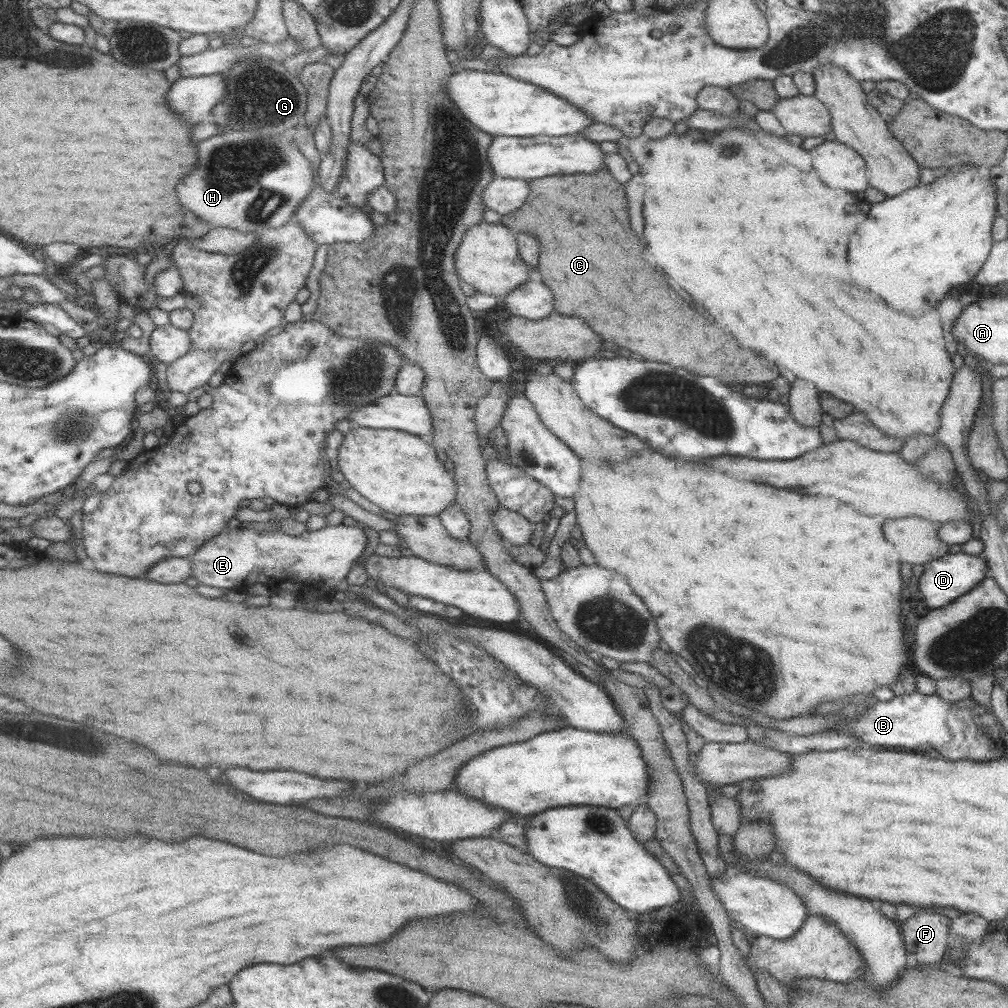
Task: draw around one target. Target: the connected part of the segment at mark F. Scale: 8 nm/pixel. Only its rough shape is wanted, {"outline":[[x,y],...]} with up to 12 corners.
{"outline":[[916,907],[901,922],[906,952],[917,965],[937,967],[950,919]]}

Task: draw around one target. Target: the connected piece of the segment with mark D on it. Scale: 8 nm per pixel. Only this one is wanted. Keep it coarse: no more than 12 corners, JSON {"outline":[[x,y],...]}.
{"outline":[[945,554],[922,566],[917,602],[938,609],[987,576],[977,555]]}

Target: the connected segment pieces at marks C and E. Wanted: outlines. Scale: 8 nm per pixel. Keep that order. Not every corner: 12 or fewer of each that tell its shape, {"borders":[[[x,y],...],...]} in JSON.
{"borders":[[[605,167],[500,222],[541,240],[557,312],[645,360],[766,384],[773,364],[669,288]],[[235,523],[190,557],[235,590],[299,582],[317,612],[367,548],[365,530],[291,536]]]}

